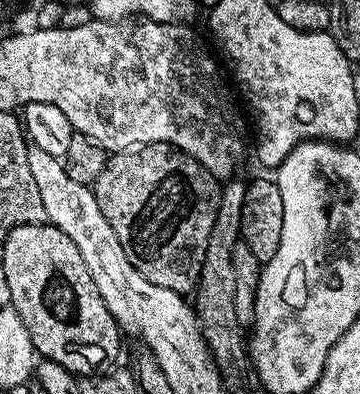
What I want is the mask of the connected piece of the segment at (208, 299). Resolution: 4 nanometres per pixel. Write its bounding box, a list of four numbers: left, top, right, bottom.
[195,177,247,359]

